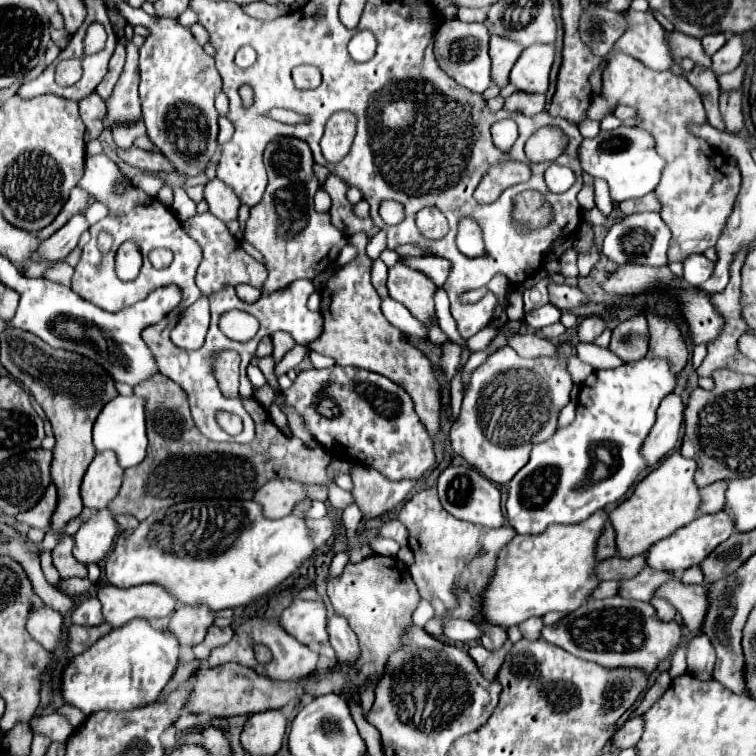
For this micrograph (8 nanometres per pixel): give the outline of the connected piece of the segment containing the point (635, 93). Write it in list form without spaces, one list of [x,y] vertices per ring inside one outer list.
[[[614,52],[608,58],[608,66],[602,74],[602,86],[604,96],[592,98],[586,118],[600,120],[610,108],[620,104],[634,106],[638,110],[638,118],[642,120],[640,128],[648,130],[656,138],[656,150],[668,162],[660,184],[654,190],[662,204],[660,216],[672,230],[668,260],[686,260],[690,254],[702,254],[704,250],[714,248],[726,228],[728,216],[734,210],[740,190],[740,170],[730,166],[726,158],[708,142],[694,138],[686,130],[688,122],[706,122],[698,90],[680,74],[650,70],[626,52]]]

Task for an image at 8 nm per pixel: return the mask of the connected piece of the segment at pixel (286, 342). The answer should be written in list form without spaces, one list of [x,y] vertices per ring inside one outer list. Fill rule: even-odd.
[[[274,334],[272,342],[274,342],[272,358],[274,358],[274,364],[278,364],[284,358],[284,354],[294,346],[294,342],[292,342],[292,338],[288,338],[288,334]]]

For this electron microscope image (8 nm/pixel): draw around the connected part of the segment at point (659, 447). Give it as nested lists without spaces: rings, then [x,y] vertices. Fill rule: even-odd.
[[[668,394],[660,408],[654,428],[648,434],[648,442],[644,442],[644,458],[648,458],[648,466],[654,468],[666,454],[670,454],[680,438],[684,402],[678,394]]]

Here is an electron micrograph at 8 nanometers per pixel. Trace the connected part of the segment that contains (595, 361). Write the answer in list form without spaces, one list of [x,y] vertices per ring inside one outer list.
[[[576,342],[574,348],[576,348],[576,356],[578,356],[582,362],[590,364],[594,370],[598,370],[598,368],[618,368],[618,366],[624,364],[624,362],[622,362],[616,354],[612,354],[608,348],[600,348],[600,346],[596,346],[596,344]]]

